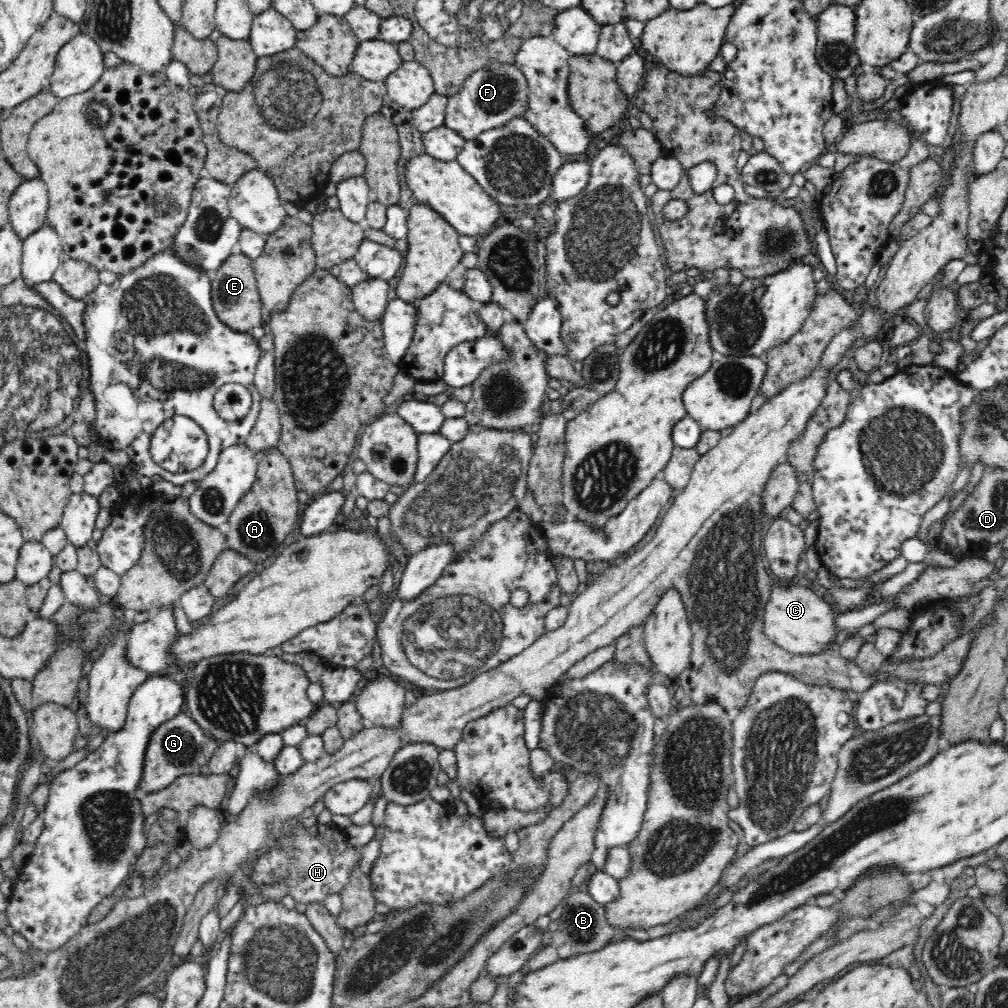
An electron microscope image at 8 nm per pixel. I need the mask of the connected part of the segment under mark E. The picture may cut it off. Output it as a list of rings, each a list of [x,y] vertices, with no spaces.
[[[231,254],[212,273],[211,301],[217,317],[234,332],[250,332],[262,326],[260,307],[263,305],[257,289],[253,271],[253,261],[240,254]]]

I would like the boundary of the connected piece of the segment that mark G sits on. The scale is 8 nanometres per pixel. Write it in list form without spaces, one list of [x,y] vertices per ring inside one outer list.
[[[183,711],[159,724],[147,740],[143,758],[143,771],[137,788],[147,793],[158,792],[172,784],[179,776],[197,773],[196,756],[200,754],[205,733],[202,727]]]

